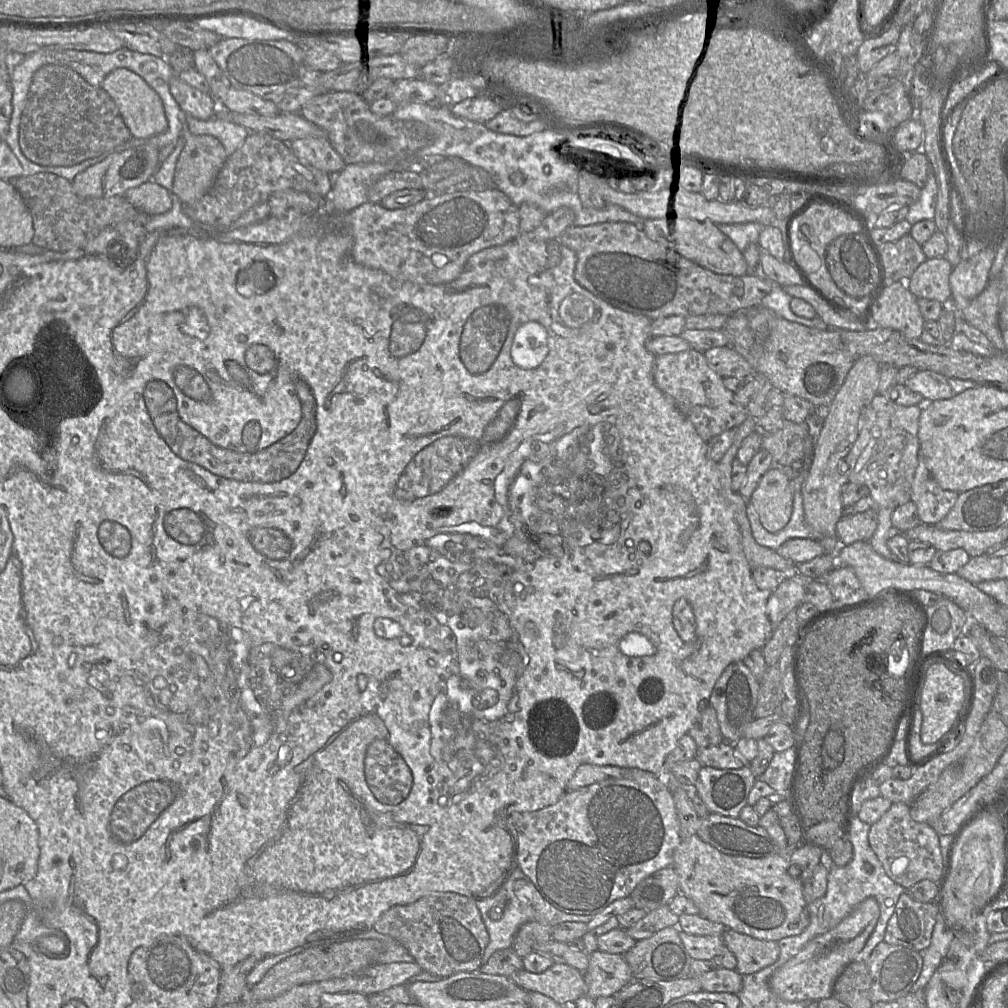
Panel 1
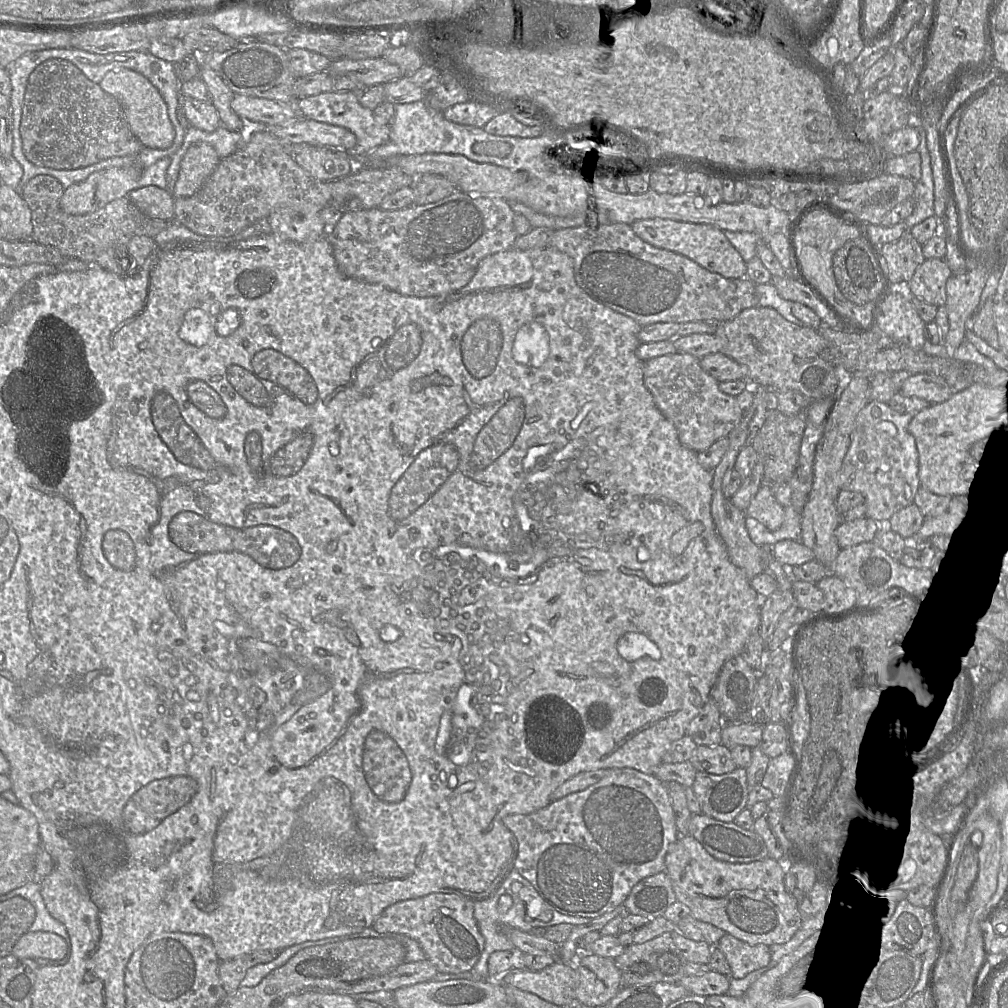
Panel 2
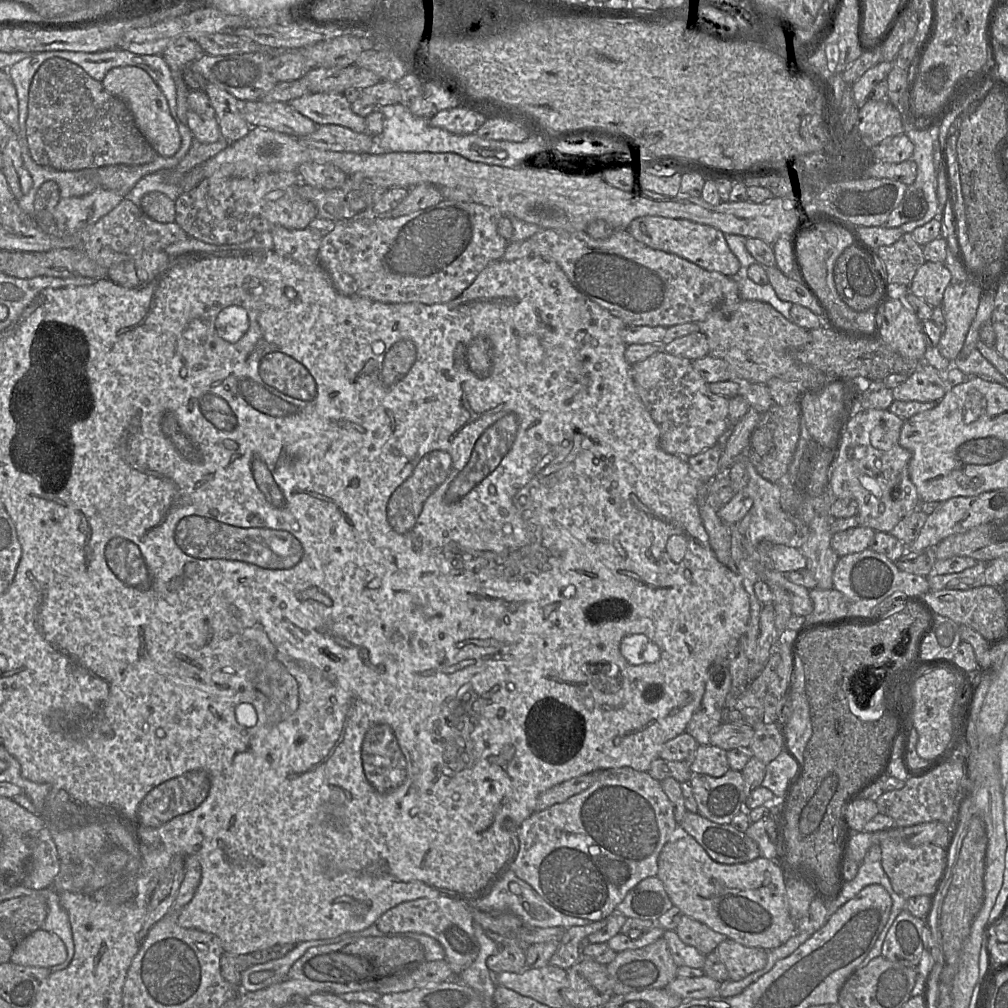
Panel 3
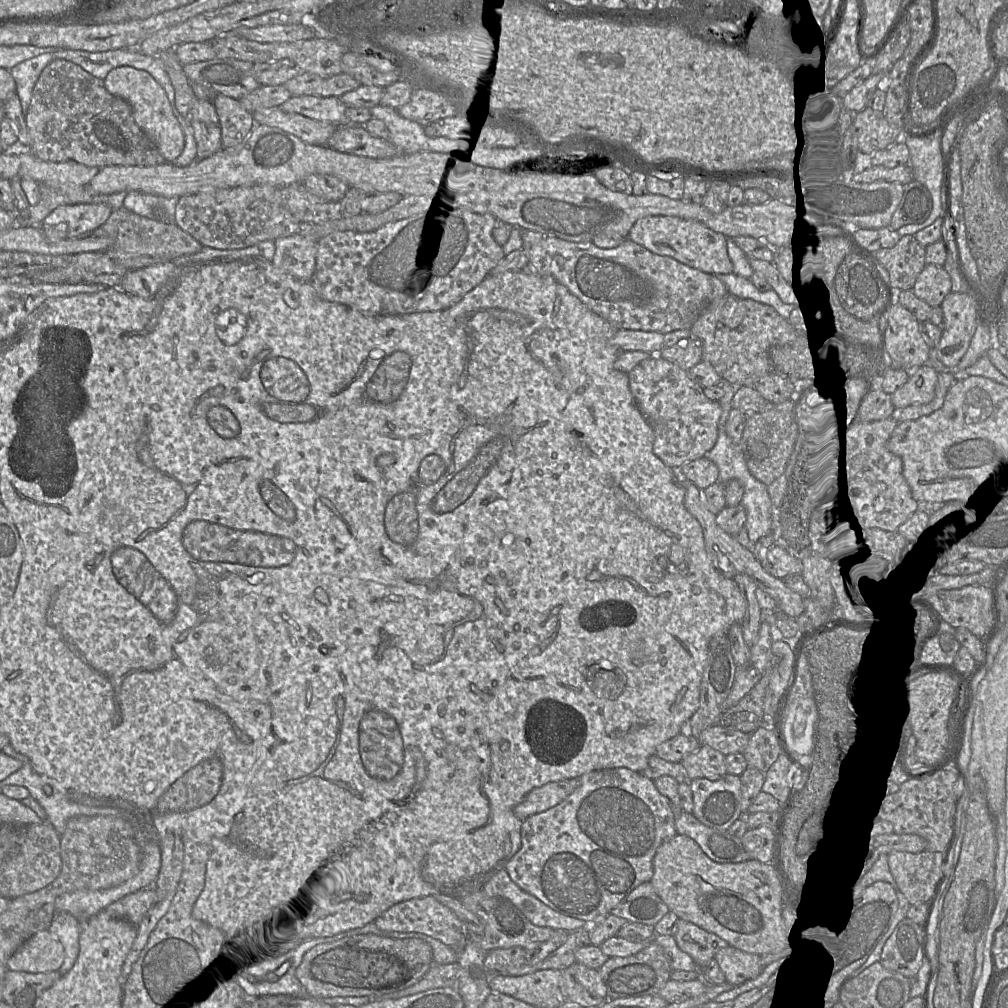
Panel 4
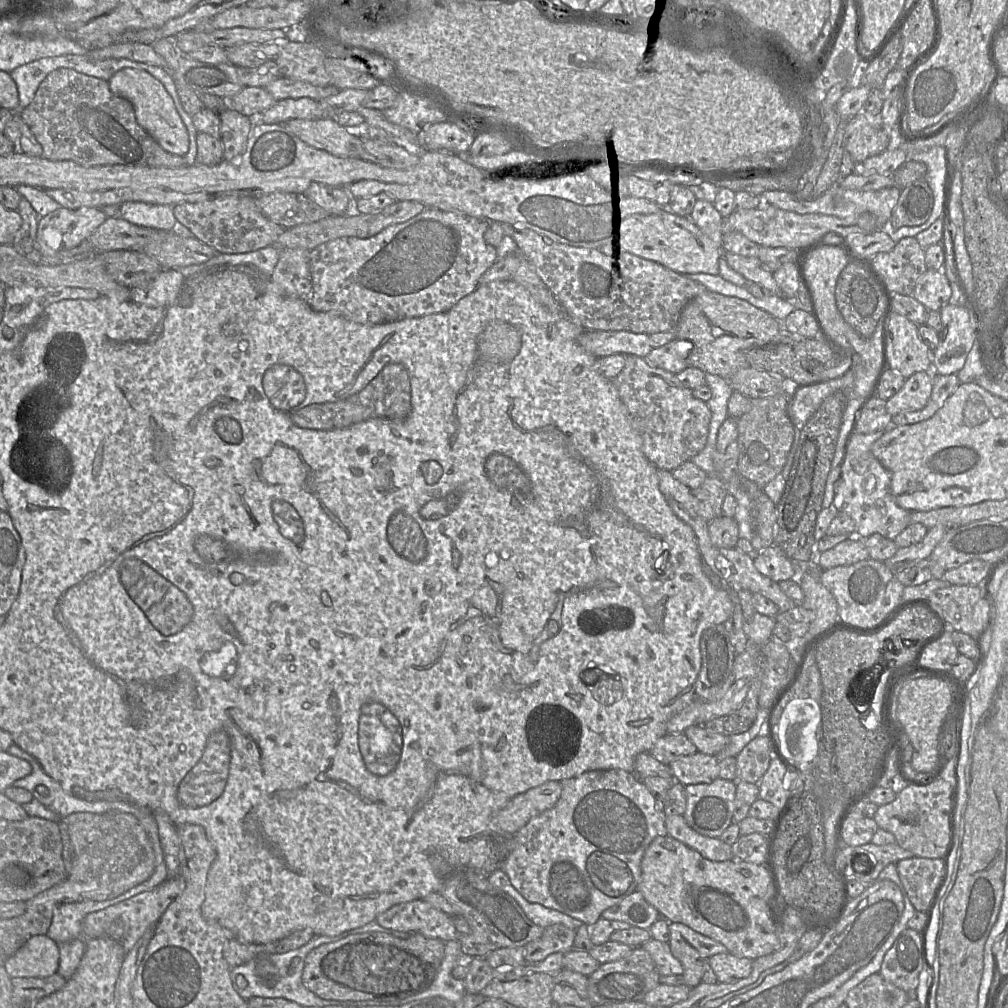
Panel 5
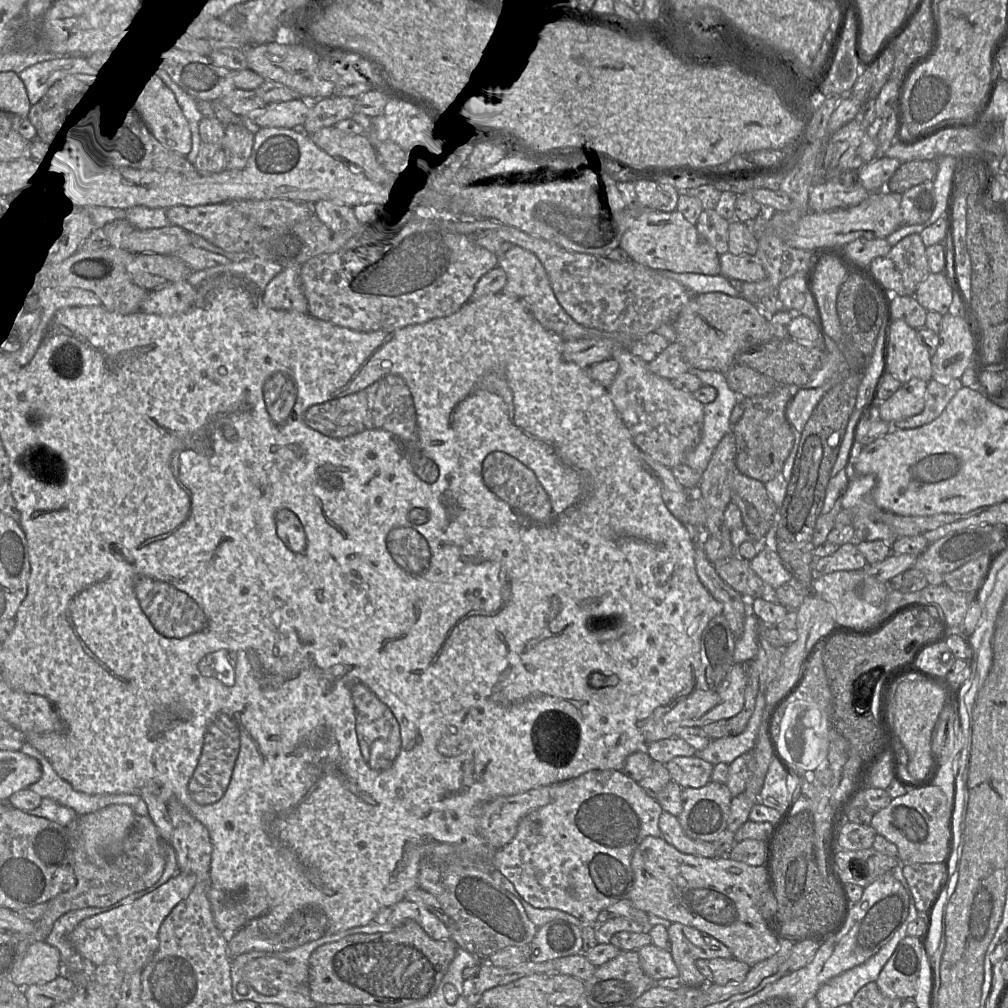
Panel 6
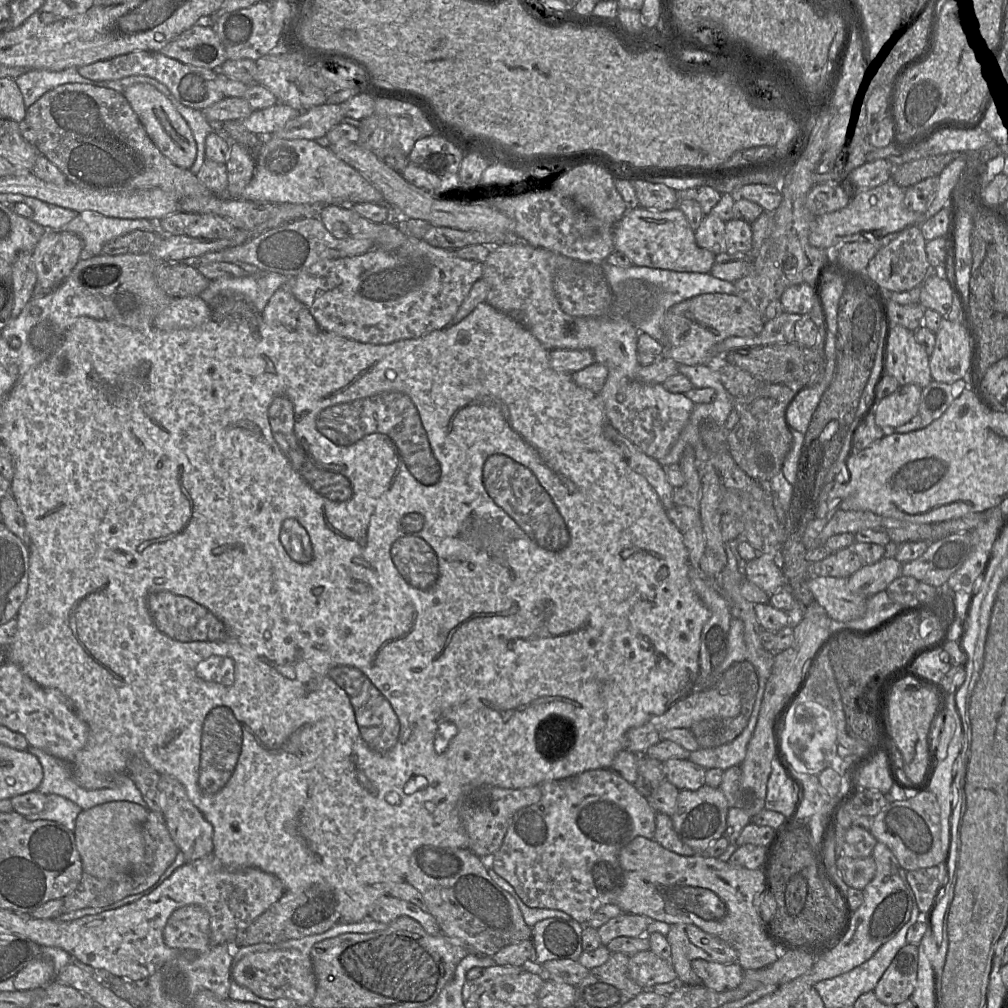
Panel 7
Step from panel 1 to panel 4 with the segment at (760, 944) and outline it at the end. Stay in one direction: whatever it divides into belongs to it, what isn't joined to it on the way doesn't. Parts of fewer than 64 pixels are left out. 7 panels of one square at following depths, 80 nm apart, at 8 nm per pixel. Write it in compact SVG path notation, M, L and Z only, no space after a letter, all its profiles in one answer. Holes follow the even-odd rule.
M728 945L716 952L714 959L727 983L741 984L757 977L763 969L763 957Z

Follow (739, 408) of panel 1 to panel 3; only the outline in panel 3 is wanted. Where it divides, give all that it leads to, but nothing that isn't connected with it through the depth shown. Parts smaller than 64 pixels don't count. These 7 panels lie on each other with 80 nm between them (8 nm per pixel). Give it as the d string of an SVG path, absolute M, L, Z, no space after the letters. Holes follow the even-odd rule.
M659 352L632 366L637 392L660 429L660 447L669 454L689 458L713 447L731 427L730 399L713 394L693 368L693 361Z

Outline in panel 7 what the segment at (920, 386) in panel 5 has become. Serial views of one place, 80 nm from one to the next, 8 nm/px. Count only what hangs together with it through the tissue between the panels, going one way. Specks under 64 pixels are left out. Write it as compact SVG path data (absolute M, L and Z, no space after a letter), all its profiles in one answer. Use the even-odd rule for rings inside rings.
M916 384L900 385L889 396L879 400L875 410L875 422L884 430L895 430L910 421L917 413L922 388Z

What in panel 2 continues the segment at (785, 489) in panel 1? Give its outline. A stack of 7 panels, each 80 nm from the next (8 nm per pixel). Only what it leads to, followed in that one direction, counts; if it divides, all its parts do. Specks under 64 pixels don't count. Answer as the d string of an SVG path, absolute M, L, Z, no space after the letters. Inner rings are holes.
M764 483L749 507L746 509L746 517L752 517L763 524L769 531L777 531L785 517L784 507L773 495L771 485L774 483Z

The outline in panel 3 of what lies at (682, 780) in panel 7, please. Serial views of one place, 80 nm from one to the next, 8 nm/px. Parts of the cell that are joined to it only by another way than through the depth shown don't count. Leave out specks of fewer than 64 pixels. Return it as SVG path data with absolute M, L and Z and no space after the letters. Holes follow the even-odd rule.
M698 745L685 760L693 773L720 777L730 770L727 751L714 745Z

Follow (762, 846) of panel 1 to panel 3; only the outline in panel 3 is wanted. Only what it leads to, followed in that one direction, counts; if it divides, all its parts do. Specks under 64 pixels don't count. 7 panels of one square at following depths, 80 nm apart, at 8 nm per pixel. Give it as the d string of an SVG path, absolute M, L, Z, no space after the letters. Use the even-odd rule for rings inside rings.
M688 810L679 823L679 832L688 833L714 861L737 864L760 857L757 843L730 823L719 824Z

